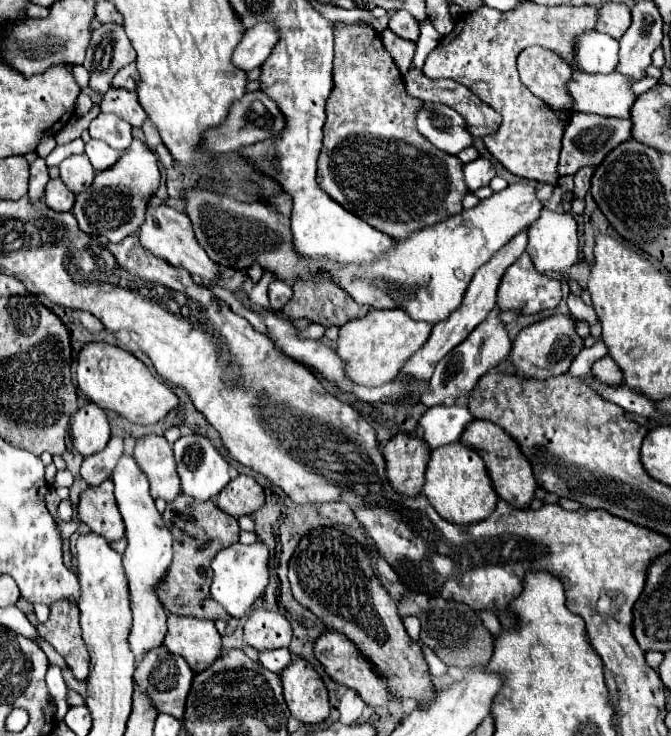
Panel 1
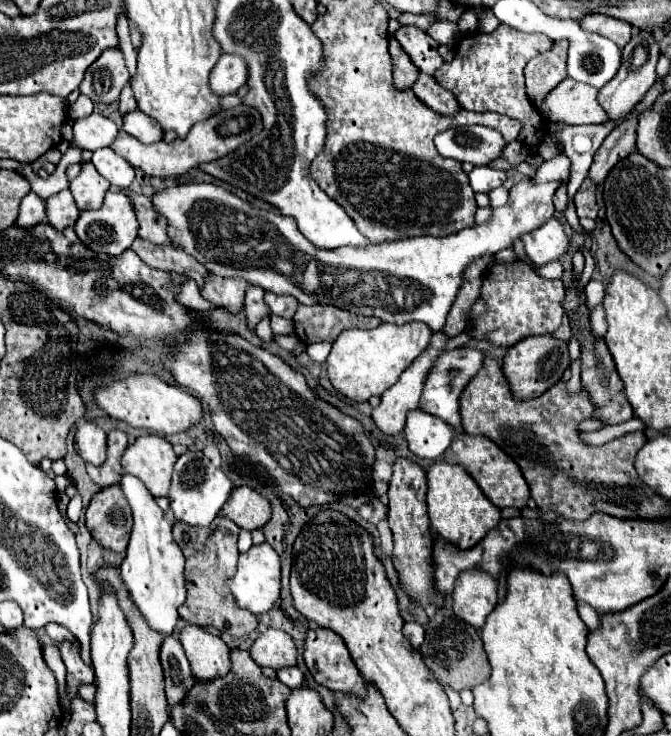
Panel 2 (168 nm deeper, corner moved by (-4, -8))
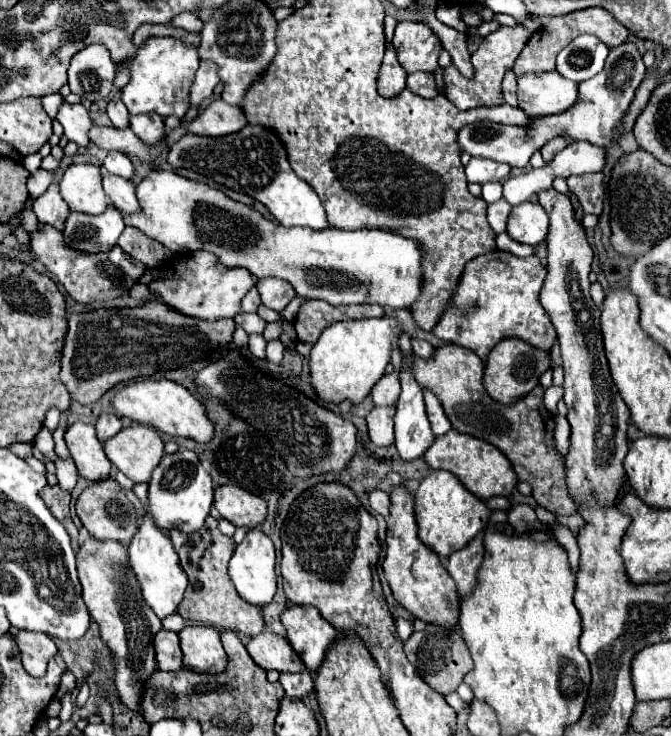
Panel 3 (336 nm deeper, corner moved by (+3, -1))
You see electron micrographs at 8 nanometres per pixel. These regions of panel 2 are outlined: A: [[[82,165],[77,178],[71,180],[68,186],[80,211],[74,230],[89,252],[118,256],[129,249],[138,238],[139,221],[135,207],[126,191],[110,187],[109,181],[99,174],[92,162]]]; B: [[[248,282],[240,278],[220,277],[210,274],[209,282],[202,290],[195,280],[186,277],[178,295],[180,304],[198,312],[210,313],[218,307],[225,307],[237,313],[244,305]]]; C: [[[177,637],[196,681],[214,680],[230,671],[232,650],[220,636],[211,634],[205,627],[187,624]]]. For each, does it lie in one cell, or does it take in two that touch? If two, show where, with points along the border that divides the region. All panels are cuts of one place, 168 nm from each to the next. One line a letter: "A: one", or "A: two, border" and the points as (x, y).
A: two, border (110, 188), (104, 193), (102, 204), (99, 207), (95, 209), (82, 209), (80, 211)
B: two, border (200, 290), (199, 292), (204, 297), (218, 306)
C: one

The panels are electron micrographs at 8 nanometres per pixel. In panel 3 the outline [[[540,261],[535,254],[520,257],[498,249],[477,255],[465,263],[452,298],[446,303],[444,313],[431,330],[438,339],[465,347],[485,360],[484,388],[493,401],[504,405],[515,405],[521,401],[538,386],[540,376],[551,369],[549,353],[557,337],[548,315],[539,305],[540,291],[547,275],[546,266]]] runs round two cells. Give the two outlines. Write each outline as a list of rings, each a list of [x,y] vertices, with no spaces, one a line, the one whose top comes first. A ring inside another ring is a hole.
[[[498,249],[477,255],[465,263],[455,292],[446,303],[444,313],[441,314],[440,320],[436,322],[431,332],[442,341],[473,351],[483,360],[488,358],[488,354],[497,343],[509,338],[520,339],[525,344],[530,344],[549,354],[552,346],[557,342],[557,337],[548,315],[539,305],[540,291],[547,275],[546,266],[542,265],[540,261],[535,254],[529,257],[520,257],[512,255],[510,252],[498,251]]]
[[[515,338],[503,339],[493,347],[485,360],[483,384],[493,401],[515,405],[539,384],[540,376],[551,369],[551,358],[546,351],[525,344]]]

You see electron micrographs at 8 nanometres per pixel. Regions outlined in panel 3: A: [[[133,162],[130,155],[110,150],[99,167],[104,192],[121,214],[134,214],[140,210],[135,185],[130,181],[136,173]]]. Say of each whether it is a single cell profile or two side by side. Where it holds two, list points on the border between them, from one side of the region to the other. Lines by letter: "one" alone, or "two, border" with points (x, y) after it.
A: two, border (101, 167), (103, 166), (108, 171), (129, 180)

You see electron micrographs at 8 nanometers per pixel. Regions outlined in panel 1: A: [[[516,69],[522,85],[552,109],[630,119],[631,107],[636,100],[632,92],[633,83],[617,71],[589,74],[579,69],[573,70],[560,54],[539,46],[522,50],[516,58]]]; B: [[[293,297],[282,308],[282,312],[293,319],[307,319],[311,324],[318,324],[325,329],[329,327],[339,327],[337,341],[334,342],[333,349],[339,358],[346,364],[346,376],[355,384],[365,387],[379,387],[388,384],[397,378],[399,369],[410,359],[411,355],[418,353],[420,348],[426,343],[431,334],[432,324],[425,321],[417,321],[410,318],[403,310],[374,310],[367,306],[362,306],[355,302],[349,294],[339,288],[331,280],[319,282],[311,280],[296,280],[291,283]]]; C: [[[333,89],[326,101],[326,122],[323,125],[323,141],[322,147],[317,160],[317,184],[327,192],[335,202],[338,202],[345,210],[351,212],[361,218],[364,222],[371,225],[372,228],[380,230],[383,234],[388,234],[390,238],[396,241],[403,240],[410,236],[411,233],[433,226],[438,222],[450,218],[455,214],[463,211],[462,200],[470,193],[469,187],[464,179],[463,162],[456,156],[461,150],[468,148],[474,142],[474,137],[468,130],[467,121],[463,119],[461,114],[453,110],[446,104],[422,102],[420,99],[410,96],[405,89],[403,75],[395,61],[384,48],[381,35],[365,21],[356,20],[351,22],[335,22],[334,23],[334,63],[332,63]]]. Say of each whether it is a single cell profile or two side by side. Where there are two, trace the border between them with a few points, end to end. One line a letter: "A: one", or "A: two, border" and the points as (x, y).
A: two, border (574, 70), (565, 84), (565, 91), (571, 98), (572, 110)
B: two, border (370, 309), (364, 315), (350, 319), (339, 327)
C: two, border (424, 103), (419, 108), (415, 117), (418, 131), (432, 145), (455, 155)

